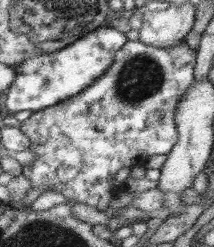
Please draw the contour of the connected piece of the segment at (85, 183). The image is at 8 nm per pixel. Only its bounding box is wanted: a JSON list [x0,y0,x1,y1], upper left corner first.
[20,41,196,212]

